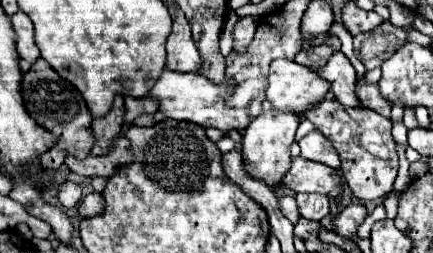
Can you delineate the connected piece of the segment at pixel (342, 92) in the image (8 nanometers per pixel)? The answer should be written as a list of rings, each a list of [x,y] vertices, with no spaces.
[[[335,52],[329,58],[327,66],[317,70],[317,74],[331,84],[331,92],[343,106],[353,106],[353,108],[361,106],[359,98],[355,96],[355,84],[357,84],[355,68],[351,66],[351,62],[343,52]]]

